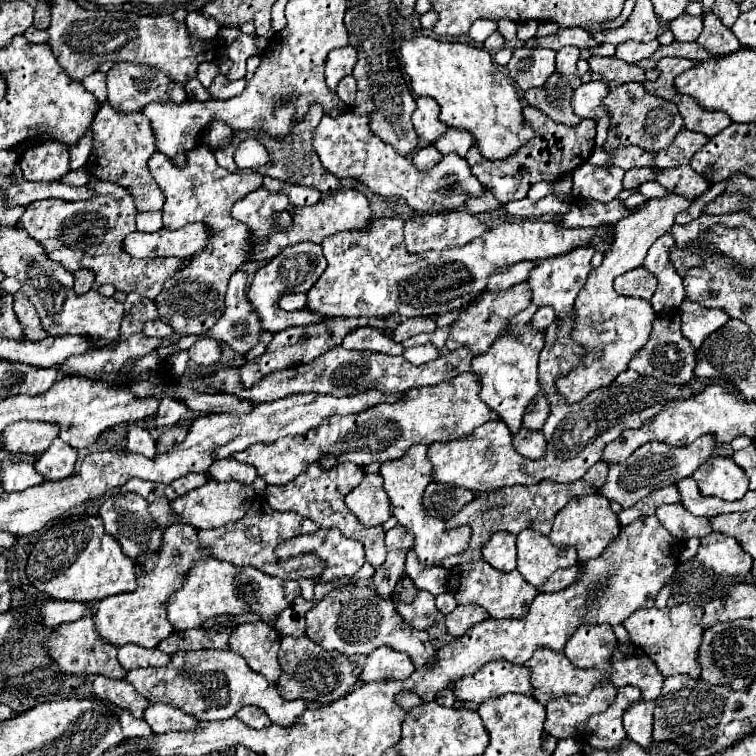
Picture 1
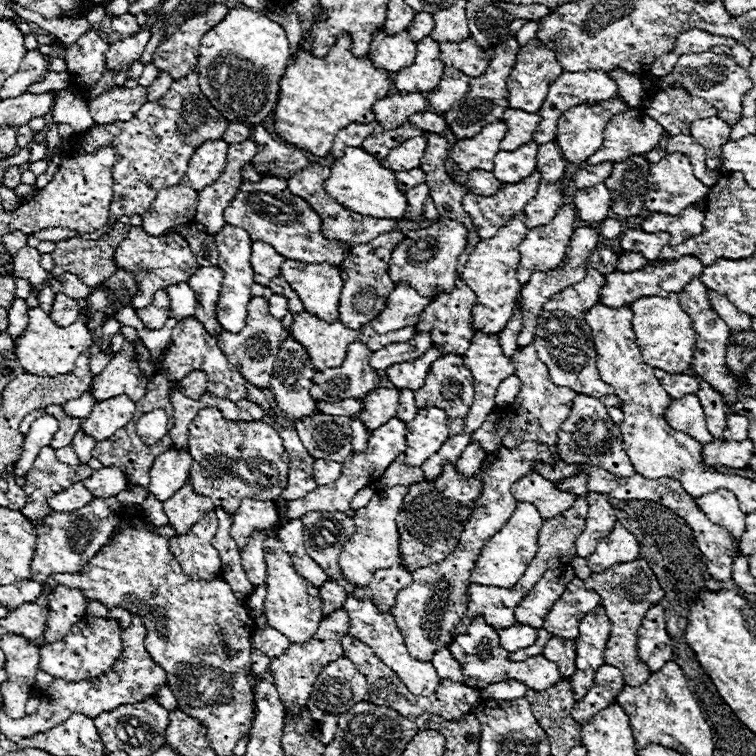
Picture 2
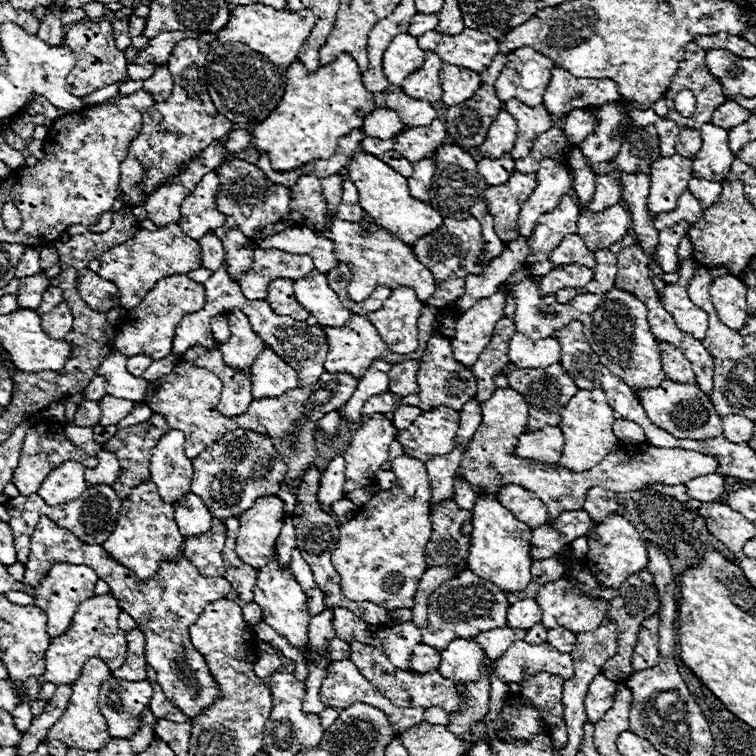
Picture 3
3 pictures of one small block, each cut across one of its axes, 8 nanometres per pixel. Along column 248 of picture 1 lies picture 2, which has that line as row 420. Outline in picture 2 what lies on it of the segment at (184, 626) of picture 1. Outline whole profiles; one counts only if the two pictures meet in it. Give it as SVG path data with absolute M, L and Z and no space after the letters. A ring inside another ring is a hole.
M576 394L572 412L558 432L556 452L558 452L560 460L564 460L568 464L600 466L616 476L622 476L622 478L630 478L634 474L634 468L632 468L624 448L622 448L620 428L614 426L614 422L610 420L606 406L602 402L598 402L596 398L586 396L586 394Z

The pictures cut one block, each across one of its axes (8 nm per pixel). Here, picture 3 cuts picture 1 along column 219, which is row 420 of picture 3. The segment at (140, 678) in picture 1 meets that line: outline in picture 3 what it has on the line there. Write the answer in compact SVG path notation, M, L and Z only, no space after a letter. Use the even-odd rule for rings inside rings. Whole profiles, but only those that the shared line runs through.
M666 378L658 388L644 388L636 394L650 422L670 432L672 436L690 436L690 440L706 440L706 436L720 436L724 432L722 420L714 410L710 396L704 394L696 384L678 384Z

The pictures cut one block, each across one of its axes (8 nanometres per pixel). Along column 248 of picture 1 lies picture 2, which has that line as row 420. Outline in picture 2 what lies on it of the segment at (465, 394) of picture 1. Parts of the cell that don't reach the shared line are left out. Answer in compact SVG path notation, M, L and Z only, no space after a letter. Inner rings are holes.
M446 354L442 358L438 358L430 366L430 372L426 376L426 384L422 388L418 388L418 392L414 392L414 394L416 394L416 404L418 406L434 404L434 406L438 406L446 412L450 436L456 436L456 434L464 432L464 420L470 412L472 398L474 398L474 378L472 378L472 372L466 368L462 356Z

